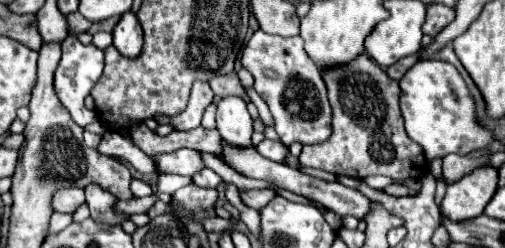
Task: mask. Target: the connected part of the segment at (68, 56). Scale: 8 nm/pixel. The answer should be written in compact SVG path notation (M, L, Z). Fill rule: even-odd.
M68 36L62 42L62 60L60 60L60 64L56 68L56 74L54 74L54 88L56 88L56 94L58 94L60 102L68 108L74 122L80 124L80 126L86 126L86 124L96 120L96 112L92 112L84 106L84 98L90 94L92 86L102 76L102 68L104 68L104 52L100 48L96 48L94 44L84 46L74 36Z

